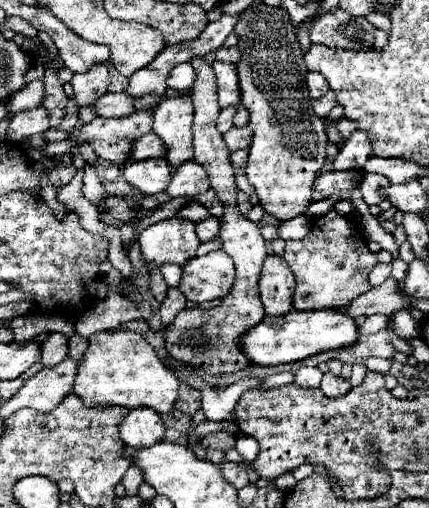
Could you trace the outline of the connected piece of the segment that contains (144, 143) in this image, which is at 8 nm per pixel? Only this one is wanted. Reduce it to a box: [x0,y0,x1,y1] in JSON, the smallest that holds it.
[131,133,167,161]

